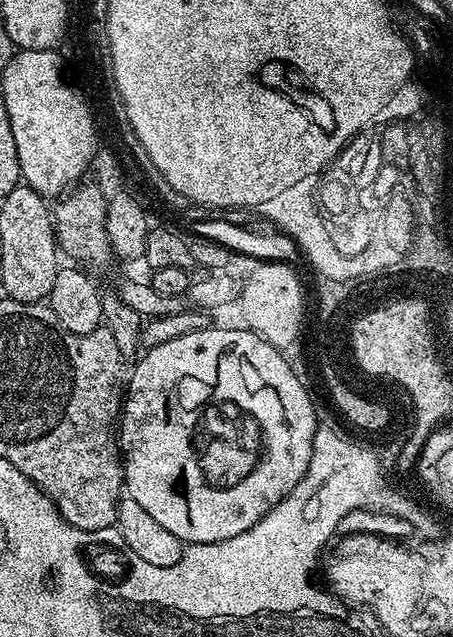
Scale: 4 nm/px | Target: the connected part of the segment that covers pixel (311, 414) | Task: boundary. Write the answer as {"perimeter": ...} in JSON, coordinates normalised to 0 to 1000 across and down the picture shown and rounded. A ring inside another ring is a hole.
{"perimeter":[[[466,512],[360,537],[355,542],[325,548],[316,556],[318,560],[311,557],[298,567],[302,571],[291,592],[285,597],[280,592],[278,620],[269,628],[269,651],[260,661],[260,695],[269,711],[274,765],[280,777],[305,788],[353,824],[366,826],[366,832],[375,832],[375,838],[384,838],[408,856],[490,851],[499,845],[517,845],[517,838],[534,838],[552,832],[598,797],[614,794],[614,788],[623,788],[623,782],[631,782],[640,769],[649,769],[649,763],[658,763],[667,744],[684,728],[702,661],[698,661],[698,641],[689,636],[689,622],[671,611],[660,587],[645,579],[642,568],[627,560],[631,557],[620,548],[581,534],[567,521],[550,521],[536,512],[523,515]]]}

